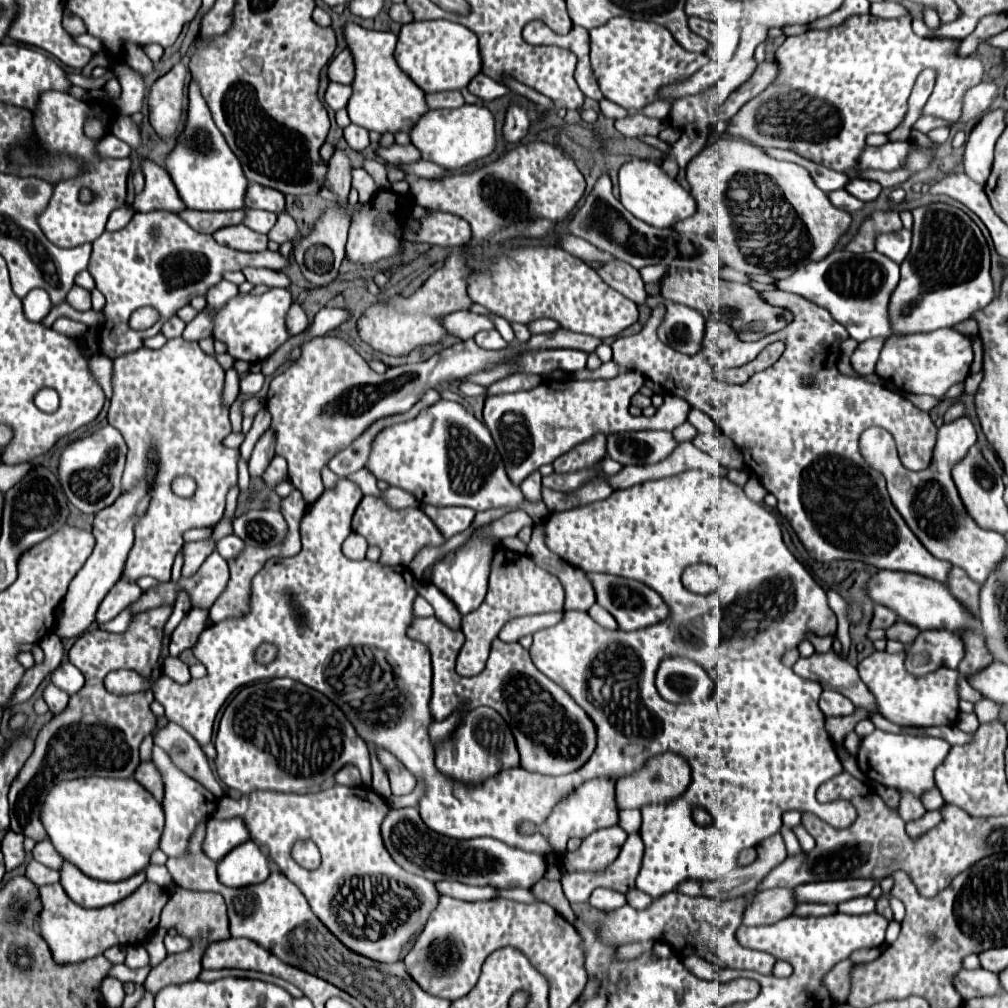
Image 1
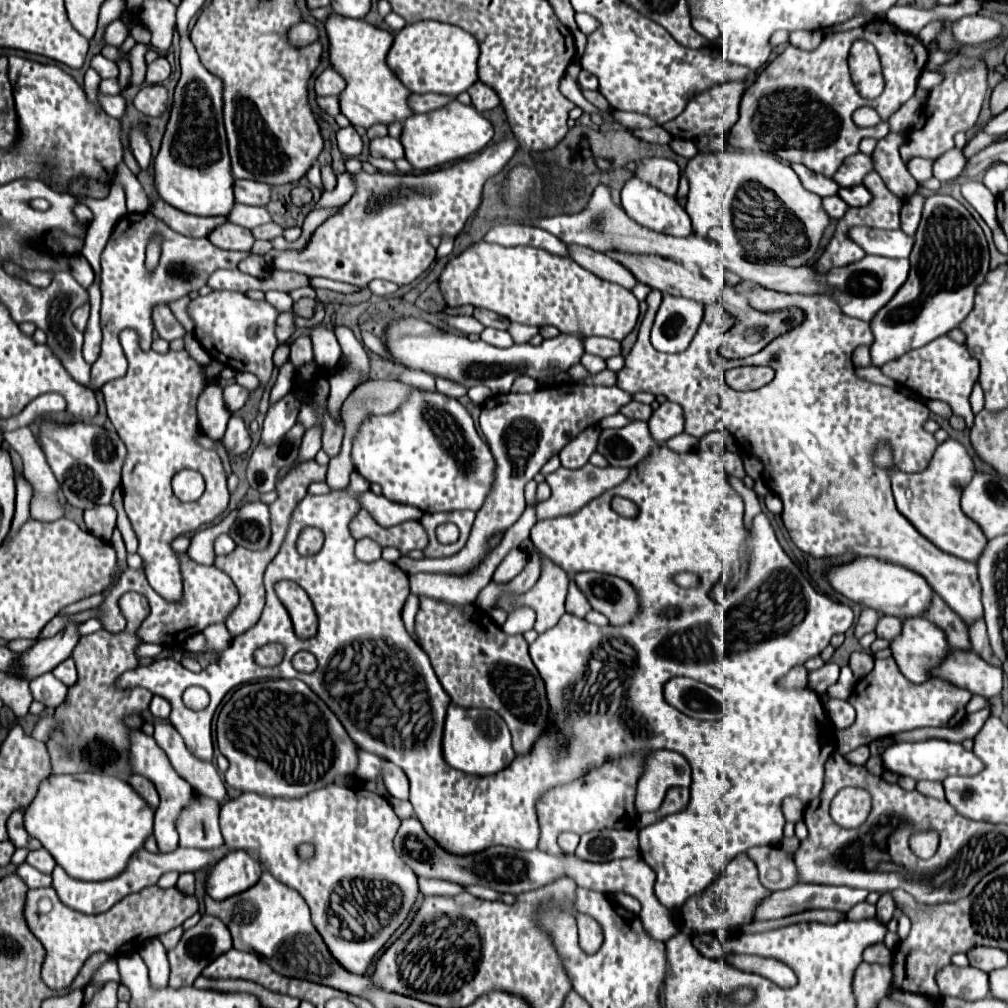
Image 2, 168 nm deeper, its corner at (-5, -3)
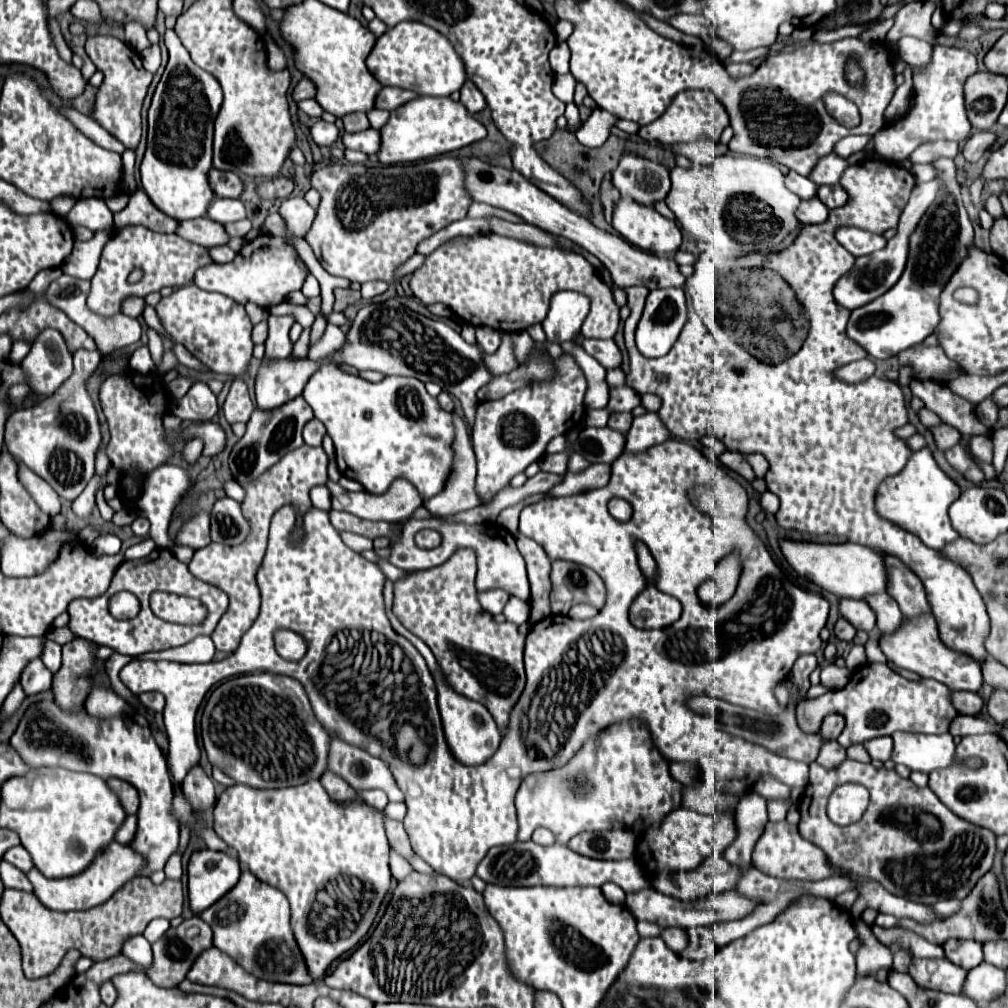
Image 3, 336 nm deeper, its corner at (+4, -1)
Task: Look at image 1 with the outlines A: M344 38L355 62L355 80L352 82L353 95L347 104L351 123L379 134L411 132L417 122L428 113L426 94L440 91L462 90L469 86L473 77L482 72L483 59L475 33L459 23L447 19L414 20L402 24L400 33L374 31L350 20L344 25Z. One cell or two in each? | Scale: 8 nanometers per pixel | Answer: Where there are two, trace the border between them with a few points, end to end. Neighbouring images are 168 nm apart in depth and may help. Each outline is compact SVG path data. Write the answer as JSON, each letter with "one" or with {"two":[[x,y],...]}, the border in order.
{"A":{"two":[[398,35],[394,48],[396,63],[426,93]]}}

